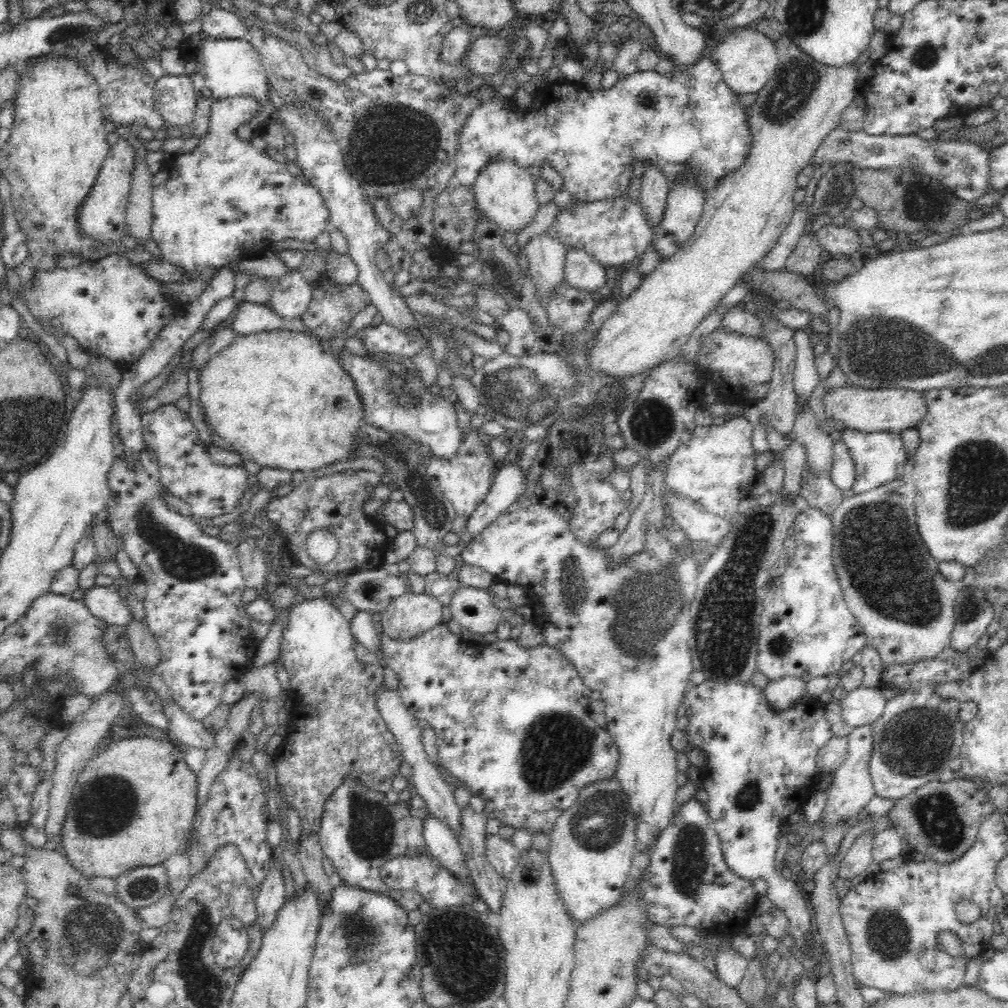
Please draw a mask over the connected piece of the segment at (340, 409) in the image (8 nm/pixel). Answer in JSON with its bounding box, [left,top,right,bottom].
[197,329,364,474]

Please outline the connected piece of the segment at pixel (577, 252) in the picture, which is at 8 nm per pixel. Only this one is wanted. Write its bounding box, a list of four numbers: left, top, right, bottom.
[564,247,608,293]

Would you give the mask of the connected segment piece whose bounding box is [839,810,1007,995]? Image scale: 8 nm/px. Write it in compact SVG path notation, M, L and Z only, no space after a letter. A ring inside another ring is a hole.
M995 810L982 824L980 825L979 831L977 832L976 842L964 853L964 856L949 862L948 864L940 864L939 862L933 861L932 859L925 859L922 862L914 862L912 859L908 859L905 864L899 868L892 869L888 872L880 871L875 875L868 876L863 883L858 883L857 885L852 885L847 893L841 898L839 904L840 918L842 919L842 924L845 928L846 936L848 937L848 943L850 943L851 949L851 970L853 971L854 979L857 981L860 987L874 987L880 989L886 994L895 993L900 995L906 995L911 993L922 993L925 991L935 992L939 989L942 991L957 990L960 986L965 984L965 972L967 970L967 963L972 956L981 956L988 948L991 948L990 940L992 940L992 935L995 934L992 930L992 922L988 921L988 912L990 912L990 907L995 906L997 902L1003 897L1002 891L998 889L996 881L994 881L994 876L996 874L998 863L1007 855L1007 832L1006 826L1004 826L1004 820L1002 815ZM957 902L972 902L978 907L980 907L980 912L982 916L976 920L976 922L970 922L970 924L962 924L956 918L956 911L954 910L954 905ZM940 930L951 930L960 937L963 942L964 956L960 958L953 958L952 956L946 955L944 952L939 950L938 945L936 945L936 932Z

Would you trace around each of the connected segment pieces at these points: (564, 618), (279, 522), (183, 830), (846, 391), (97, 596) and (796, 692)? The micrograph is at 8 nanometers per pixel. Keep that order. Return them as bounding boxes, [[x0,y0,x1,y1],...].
[[461,494,700,852],[263,470,391,573],[60,734,198,878],[821,384,926,433],[82,584,133,626],[764,677,806,713]]

